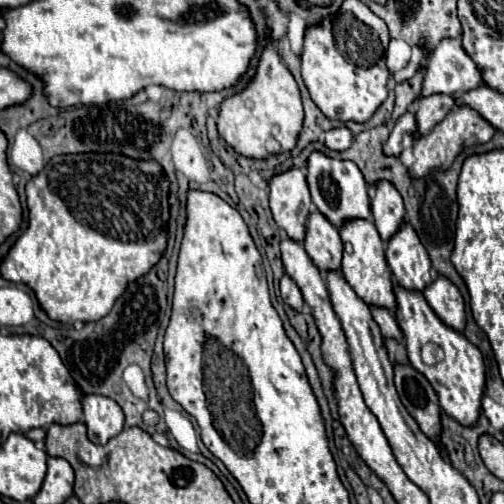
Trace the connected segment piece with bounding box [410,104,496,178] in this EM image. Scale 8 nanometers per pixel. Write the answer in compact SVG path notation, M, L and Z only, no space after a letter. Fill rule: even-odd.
M462 104L462 106L454 106L446 118L442 122L438 122L428 134L422 134L418 138L418 142L414 142L414 158L416 162L412 164L412 176L418 178L418 176L424 176L428 170L434 170L434 168L440 168L440 170L446 170L450 168L454 156L458 152L462 152L464 148L468 146L474 146L474 144L482 144L482 142L488 142L492 136L494 136L494 126L484 120L474 108Z

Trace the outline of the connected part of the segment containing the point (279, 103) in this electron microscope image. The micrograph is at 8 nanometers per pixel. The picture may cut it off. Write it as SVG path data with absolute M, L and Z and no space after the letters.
M268 38L262 56L258 60L258 70L254 78L248 82L248 86L242 92L226 98L220 104L220 112L216 120L218 132L238 154L248 158L266 158L268 138L276 138L282 150L292 150L296 146L302 120L304 120L304 112L302 112L298 84L290 74L288 66L284 64L276 44Z

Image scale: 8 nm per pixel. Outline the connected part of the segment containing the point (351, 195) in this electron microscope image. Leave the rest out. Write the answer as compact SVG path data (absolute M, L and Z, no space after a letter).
M312 152L308 158L306 182L312 194L314 206L334 224L340 226L346 218L370 218L370 198L360 168L352 160L330 158L322 152Z

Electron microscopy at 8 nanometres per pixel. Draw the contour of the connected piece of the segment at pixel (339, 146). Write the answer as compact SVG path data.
M340 126L340 128L332 128L326 132L326 146L332 150L346 150L352 144L352 132L348 126Z

